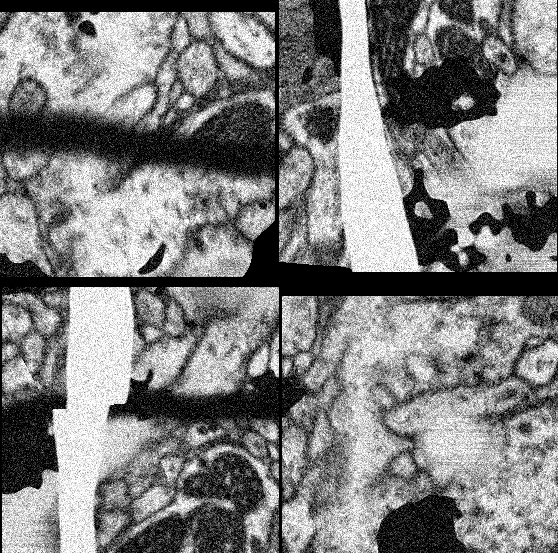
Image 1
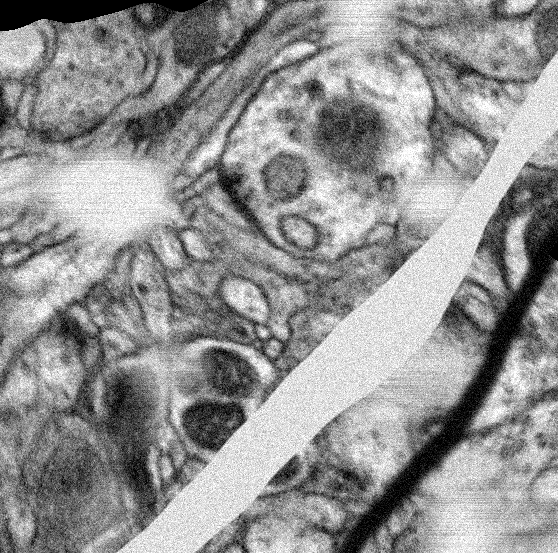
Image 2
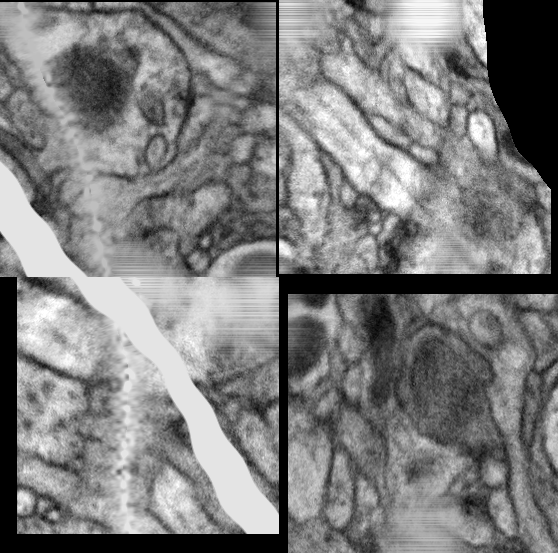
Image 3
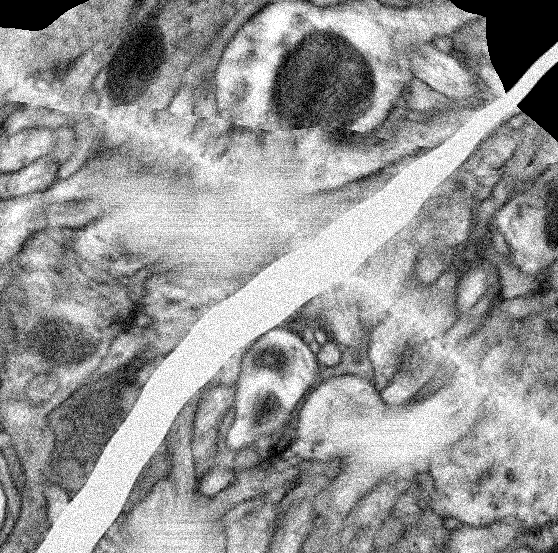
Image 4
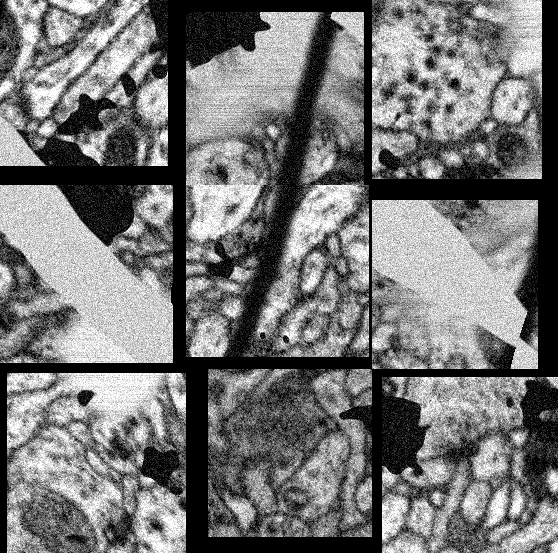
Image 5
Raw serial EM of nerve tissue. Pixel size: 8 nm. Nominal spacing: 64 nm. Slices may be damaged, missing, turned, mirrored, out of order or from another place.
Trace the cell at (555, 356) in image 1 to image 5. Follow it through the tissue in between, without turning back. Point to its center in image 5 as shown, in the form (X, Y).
(513, 100)

